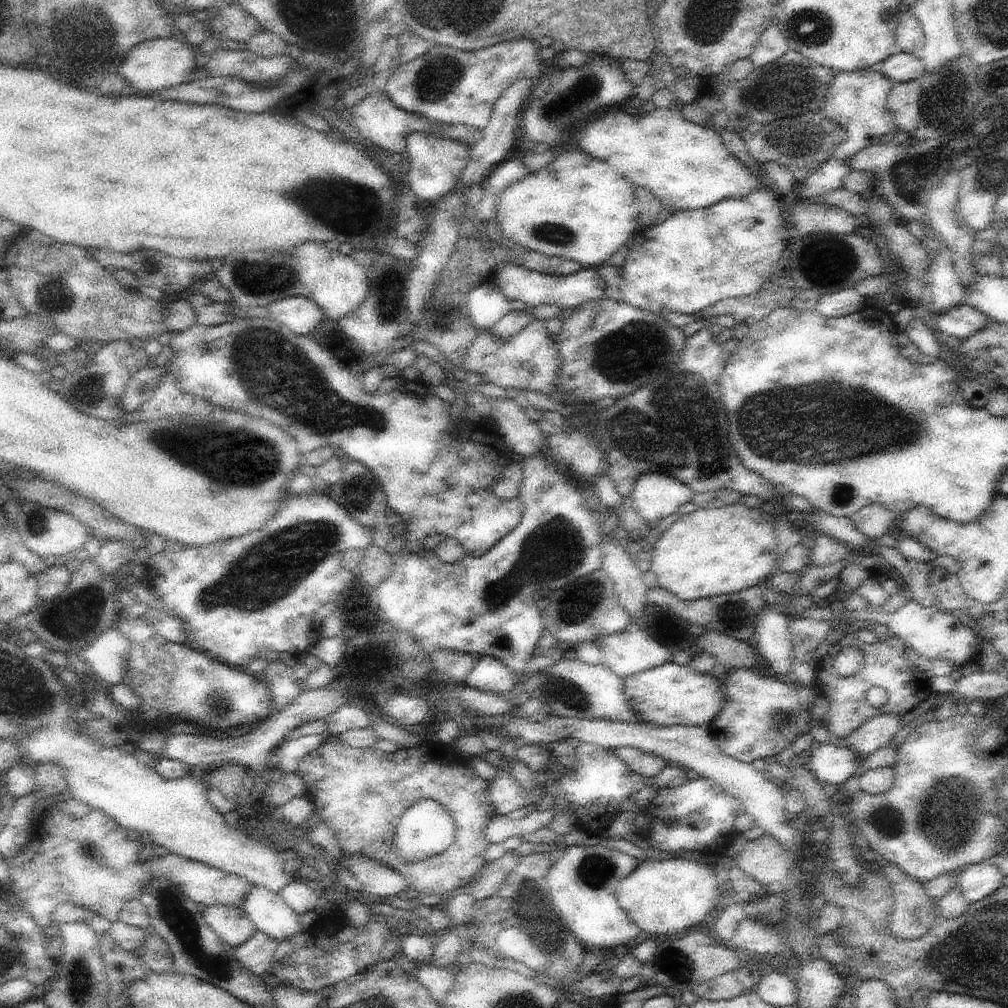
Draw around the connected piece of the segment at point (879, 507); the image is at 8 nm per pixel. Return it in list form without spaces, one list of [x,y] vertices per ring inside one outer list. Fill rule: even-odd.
[[[871,504],[853,512],[849,520],[855,526],[855,530],[861,532],[867,540],[879,540],[883,534],[887,534],[897,516],[883,504]]]

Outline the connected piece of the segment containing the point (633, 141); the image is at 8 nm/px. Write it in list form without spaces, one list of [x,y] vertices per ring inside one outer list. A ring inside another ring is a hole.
[[[609,108],[579,132],[575,146],[619,170],[633,188],[649,188],[661,206],[675,210],[703,210],[721,200],[741,200],[759,188],[773,188],[769,182],[765,184],[761,176],[751,174],[751,170],[723,146],[717,132],[709,126],[703,128],[687,122],[681,110],[683,108],[655,108],[643,116],[629,116],[619,108]]]

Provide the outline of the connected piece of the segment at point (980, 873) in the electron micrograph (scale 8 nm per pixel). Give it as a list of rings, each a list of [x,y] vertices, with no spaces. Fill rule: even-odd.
[[[985,862],[973,864],[957,872],[957,886],[969,904],[991,896],[1003,884],[1007,884],[1007,878],[999,872],[999,868]]]

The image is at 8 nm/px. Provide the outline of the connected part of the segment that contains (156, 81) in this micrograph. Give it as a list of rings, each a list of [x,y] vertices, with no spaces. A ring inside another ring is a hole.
[[[175,38],[165,40],[145,40],[127,52],[123,64],[119,66],[119,74],[139,92],[147,92],[149,96],[161,98],[161,92],[169,88],[177,88],[181,84],[187,84],[193,80],[197,66],[191,52],[191,46],[185,42],[179,42]]]

